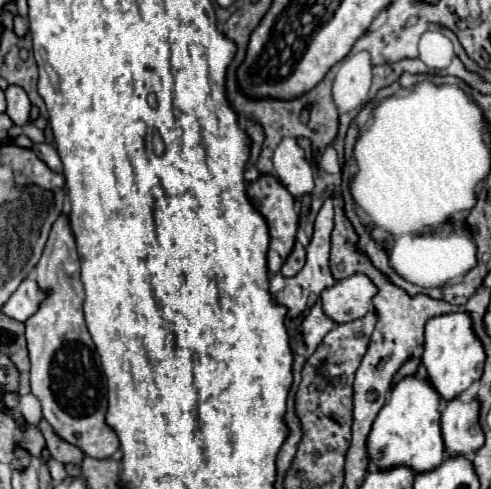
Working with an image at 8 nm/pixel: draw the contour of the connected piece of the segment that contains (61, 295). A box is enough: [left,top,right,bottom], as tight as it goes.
[25,214,119,458]

